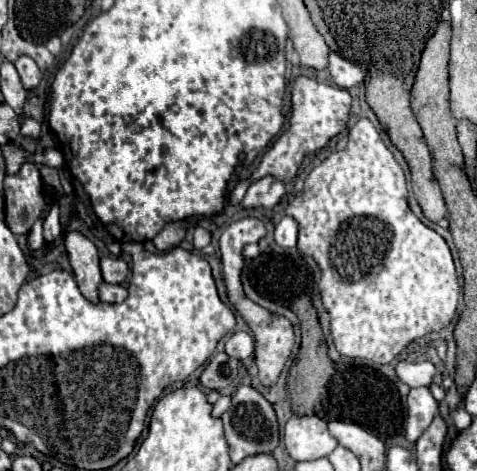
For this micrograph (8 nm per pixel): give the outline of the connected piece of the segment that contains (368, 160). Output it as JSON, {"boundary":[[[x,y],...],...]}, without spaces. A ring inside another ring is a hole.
{"boundary":[[[360,119],[350,129],[350,133],[348,133],[348,145],[346,145],[346,149],[338,151],[338,153],[332,153],[318,167],[314,167],[312,173],[308,175],[308,181],[304,181],[302,195],[296,195],[292,199],[292,203],[288,203],[288,207],[286,207],[286,215],[292,217],[298,223],[298,245],[296,247],[304,255],[310,255],[318,263],[318,267],[322,271],[322,277],[320,277],[320,283],[318,283],[322,305],[328,311],[330,321],[332,321],[332,333],[334,333],[336,349],[342,355],[346,355],[346,357],[360,357],[360,359],[368,359],[368,361],[374,361],[374,363],[390,363],[392,359],[396,359],[396,355],[408,343],[412,343],[414,339],[418,339],[422,335],[428,335],[432,331],[440,331],[456,315],[460,285],[458,285],[458,279],[456,279],[456,269],[454,269],[452,253],[450,253],[446,241],[436,231],[432,231],[430,227],[426,227],[410,211],[408,201],[406,201],[406,193],[408,193],[408,189],[406,189],[406,177],[404,177],[402,167],[396,163],[396,159],[392,157],[392,153],[386,149],[386,145],[382,143],[382,139],[380,139],[378,131],[374,129],[374,125],[368,119]]]}

